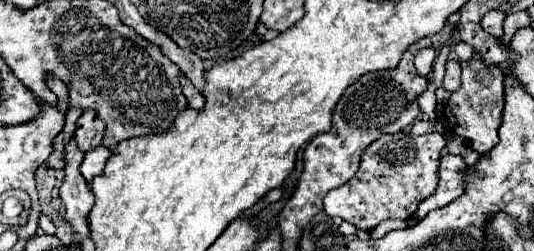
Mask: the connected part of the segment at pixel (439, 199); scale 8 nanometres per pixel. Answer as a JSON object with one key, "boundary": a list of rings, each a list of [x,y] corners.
{"boundary":[[[445,154],[441,156],[441,166],[439,166],[439,188],[433,196],[423,200],[417,208],[417,218],[425,218],[431,210],[443,208],[449,202],[457,200],[465,192],[465,172],[467,164],[461,156]]]}

